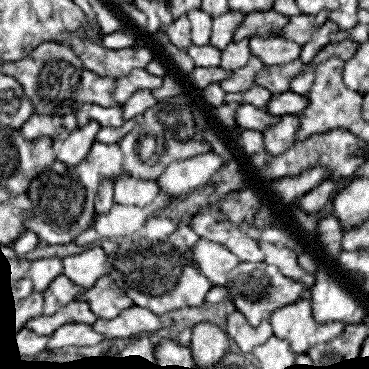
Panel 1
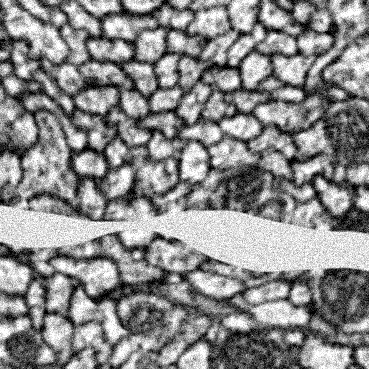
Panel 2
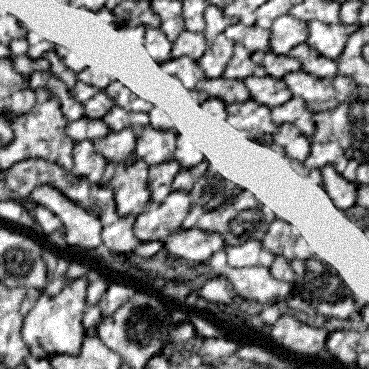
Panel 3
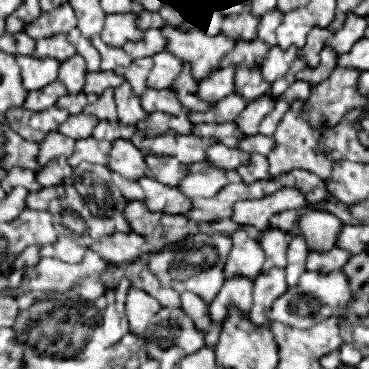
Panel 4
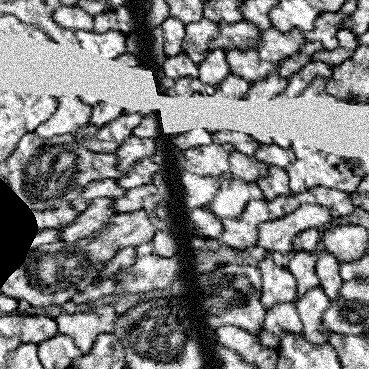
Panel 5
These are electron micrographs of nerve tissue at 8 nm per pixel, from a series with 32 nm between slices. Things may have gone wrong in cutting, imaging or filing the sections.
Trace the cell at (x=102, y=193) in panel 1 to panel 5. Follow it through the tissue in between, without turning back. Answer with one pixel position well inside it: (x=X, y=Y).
(x=124, y=261)

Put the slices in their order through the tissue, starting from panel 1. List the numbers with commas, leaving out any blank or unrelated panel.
1, 2, 3, 4, 5

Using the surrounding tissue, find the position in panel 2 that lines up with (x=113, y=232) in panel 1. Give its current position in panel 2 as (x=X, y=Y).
(x=289, y=322)

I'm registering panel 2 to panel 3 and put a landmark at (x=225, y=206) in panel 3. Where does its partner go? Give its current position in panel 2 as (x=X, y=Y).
(x=247, y=206)

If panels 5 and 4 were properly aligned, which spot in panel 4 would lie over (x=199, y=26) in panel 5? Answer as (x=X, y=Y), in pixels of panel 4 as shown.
(x=215, y=41)

